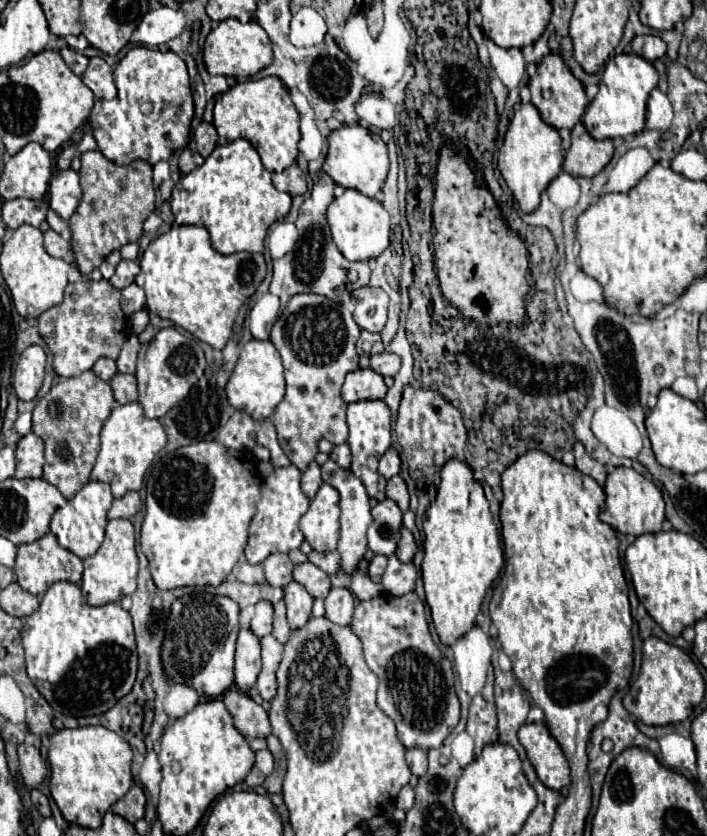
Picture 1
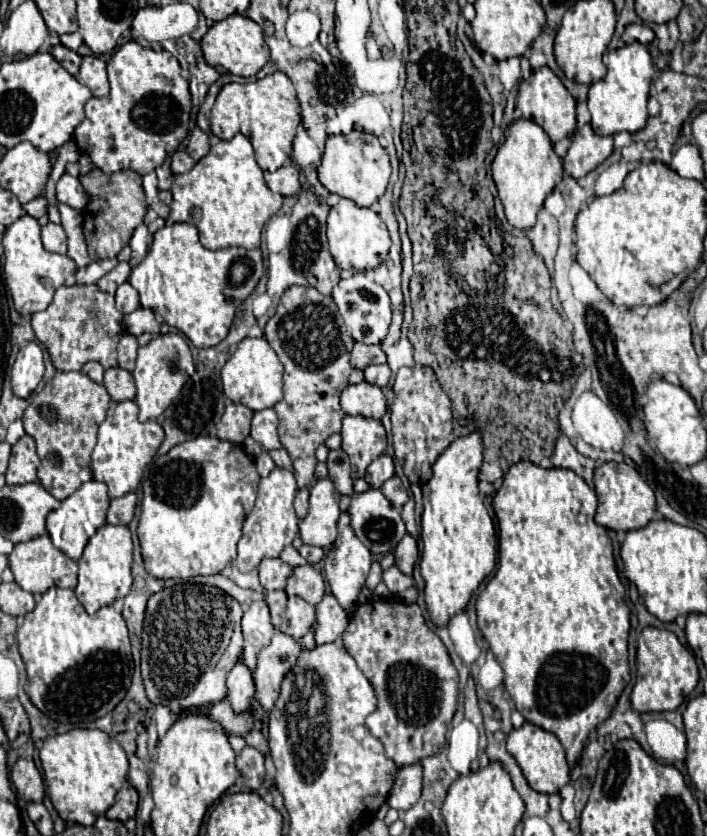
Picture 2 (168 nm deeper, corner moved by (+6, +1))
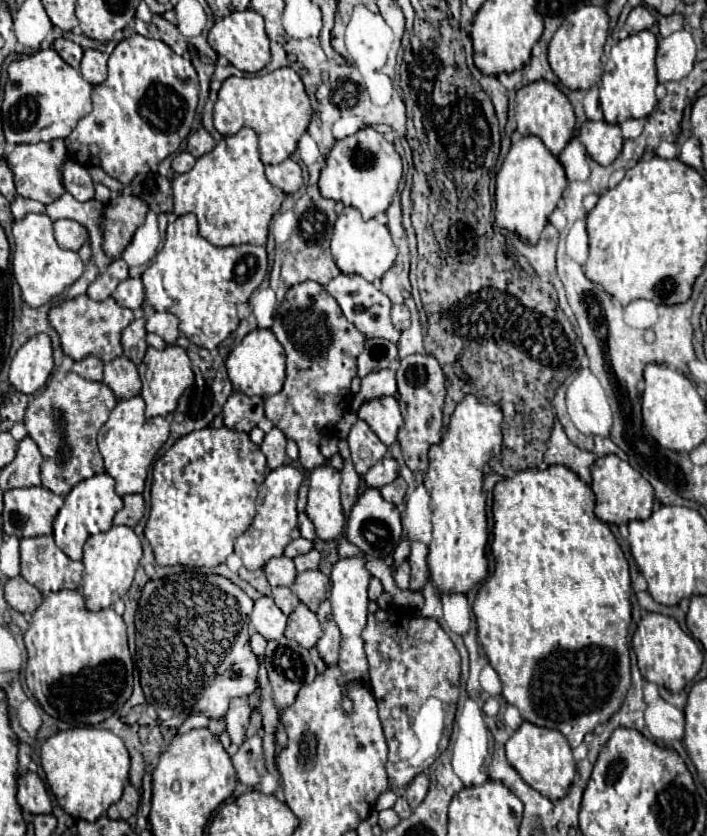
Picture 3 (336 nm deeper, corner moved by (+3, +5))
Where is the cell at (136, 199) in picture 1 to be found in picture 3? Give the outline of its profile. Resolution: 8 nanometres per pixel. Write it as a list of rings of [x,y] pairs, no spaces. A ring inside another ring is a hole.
[[[118,196],[104,210],[104,242],[102,248],[110,258],[118,258],[130,244],[136,228],[148,212],[146,202],[134,196]]]

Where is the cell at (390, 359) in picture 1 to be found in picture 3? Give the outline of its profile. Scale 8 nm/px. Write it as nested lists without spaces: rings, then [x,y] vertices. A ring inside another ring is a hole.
[[[380,370],[372,372],[362,378],[362,388],[356,394],[356,402],[364,404],[366,400],[382,398],[382,396],[394,396],[396,394],[396,378],[392,370]]]

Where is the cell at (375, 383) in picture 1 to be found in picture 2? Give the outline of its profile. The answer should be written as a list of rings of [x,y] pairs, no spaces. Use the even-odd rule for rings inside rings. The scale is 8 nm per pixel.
[[[365,380],[359,384],[349,384],[341,392],[341,408],[345,414],[361,414],[379,420],[385,414],[385,406],[387,400],[381,388]]]

